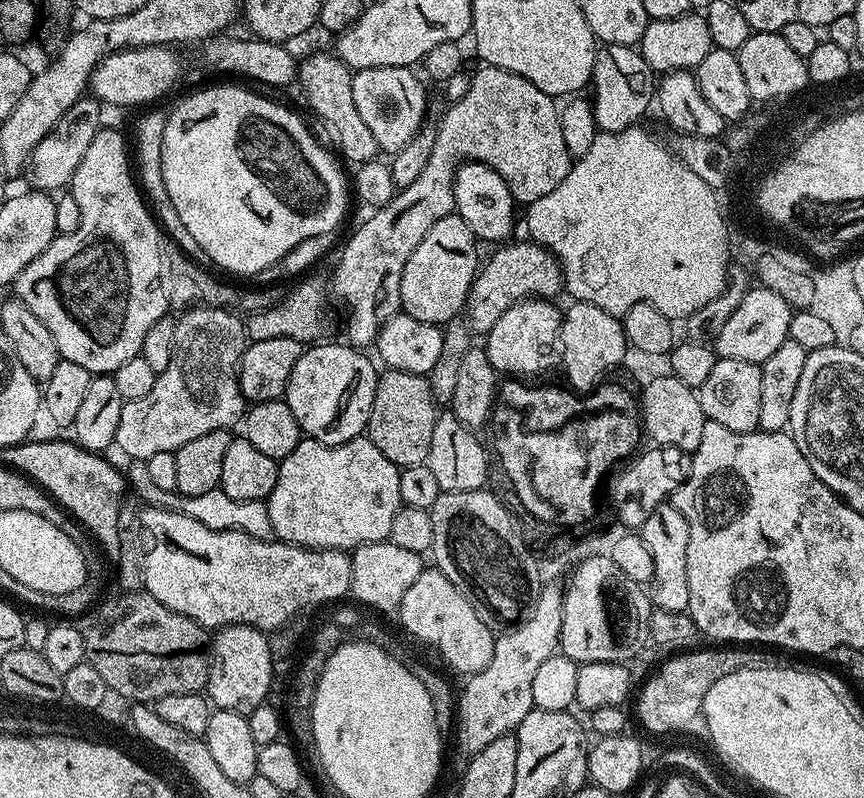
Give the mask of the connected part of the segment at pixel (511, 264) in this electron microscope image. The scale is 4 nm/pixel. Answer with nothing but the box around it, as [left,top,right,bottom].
[466,238,564,334]

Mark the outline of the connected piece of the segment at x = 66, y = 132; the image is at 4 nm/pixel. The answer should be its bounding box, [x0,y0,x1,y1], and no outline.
[24,96,104,192]

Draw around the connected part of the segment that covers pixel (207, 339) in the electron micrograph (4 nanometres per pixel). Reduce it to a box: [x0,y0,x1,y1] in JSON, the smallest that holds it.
[115,306,249,462]

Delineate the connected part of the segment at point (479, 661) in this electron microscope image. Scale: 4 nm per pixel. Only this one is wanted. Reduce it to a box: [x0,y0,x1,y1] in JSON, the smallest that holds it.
[398,566,496,674]

